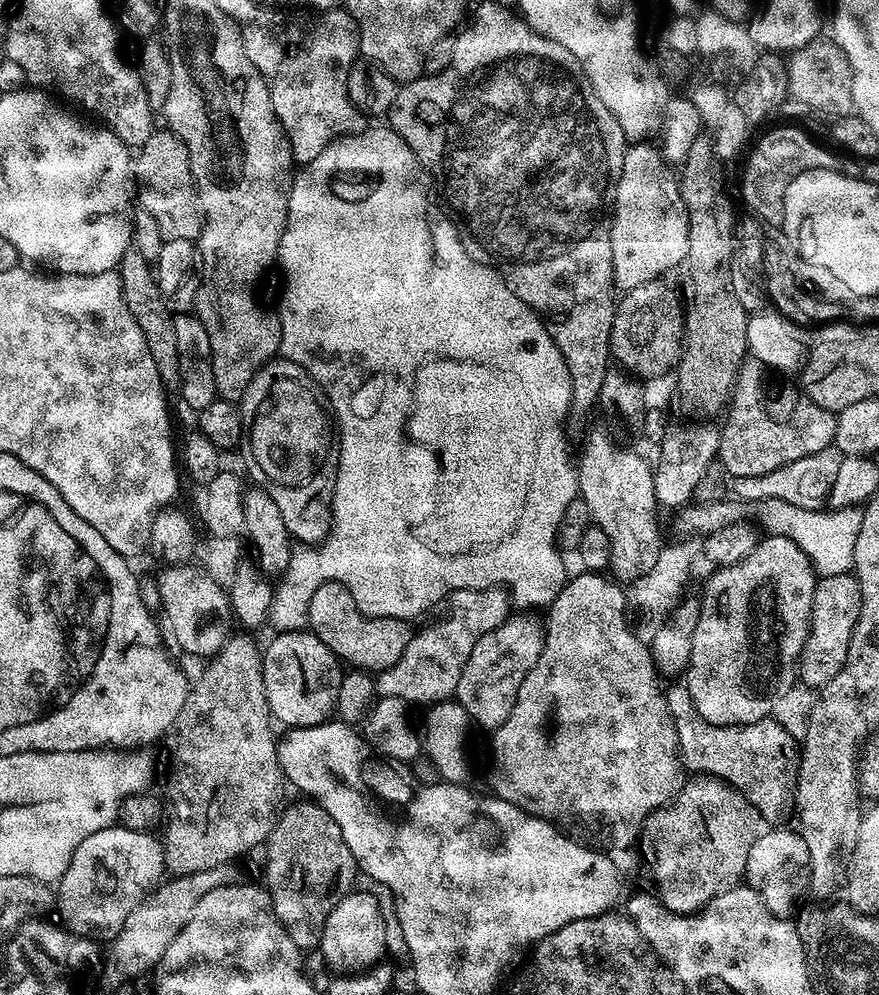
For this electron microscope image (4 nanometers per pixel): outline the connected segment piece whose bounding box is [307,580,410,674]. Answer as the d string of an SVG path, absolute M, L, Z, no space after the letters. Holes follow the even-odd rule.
M327 580L318 586L318 590L314 590L314 594L310 594L307 627L314 630L317 636L328 638L331 637L336 620L340 620L340 628L344 631L343 663L369 674L379 674L385 672L390 666L394 666L394 662L402 658L402 650L406 650L408 645L409 621L362 614L362 610L358 610L358 606L354 604L354 594L346 590L342 582ZM328 604L344 605L341 608L328 608Z

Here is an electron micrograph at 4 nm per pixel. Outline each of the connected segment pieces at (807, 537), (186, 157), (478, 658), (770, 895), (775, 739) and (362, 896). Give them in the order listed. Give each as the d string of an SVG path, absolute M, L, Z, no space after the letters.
M763 500L758 504L758 510L760 510L760 520L764 523L765 529L763 531L773 536L785 536L793 540L807 554L812 567L816 569L820 576L833 576L834 574L851 573L853 571L852 551L854 550L854 542L858 538L858 530L862 530L863 511L855 507L819 511L798 509L788 502L778 500Z
M171 130L153 131L152 137L140 145L134 160L134 180L138 185L138 204L141 209L154 214L165 240L199 241L200 231L204 228L204 214L200 203L200 195L196 192L196 180L190 170L190 154L179 136Z
M516 615L504 620L502 626L490 630L490 634L482 634L482 638L474 642L474 650L470 650L466 666L462 666L462 678L458 678L454 699L463 706L475 727L477 724L480 728L495 730L506 722L516 701L518 686L522 686L526 674L534 662L538 662L538 654L542 654L544 649L543 627L526 620L522 617L525 615Z
M769 829L750 848L745 881L749 887L755 889L772 914L789 919L792 914L790 912L795 911L796 900L804 890L806 892L809 889L809 868L810 852L797 831Z
M680 682L671 689L667 689L670 714L674 718L674 726L678 730L678 742L680 743L680 762L689 773L699 774L704 778L715 778L724 781L731 788L737 788L749 802L764 816L765 821L772 822L780 816L783 810L783 800L790 796L790 785L794 776L787 772L788 760L795 761L798 756L797 741L792 741L792 736L776 721L776 718L739 724L738 726L714 726L694 710L694 702L690 698L690 690L687 683Z
M353 890L344 896L322 930L318 949L325 955L327 967L336 974L363 972L385 959L384 951L388 948L388 924L384 921L384 912L380 909L380 900L372 892Z

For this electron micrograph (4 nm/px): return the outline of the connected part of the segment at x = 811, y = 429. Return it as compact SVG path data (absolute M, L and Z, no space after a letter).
M745 359L744 365L740 367L736 390L732 393L732 402L726 409L724 428L719 429L718 460L719 463L724 463L729 477L754 478L756 475L769 474L772 470L797 462L800 458L806 458L807 455L816 454L824 447L833 445L837 413L817 406L799 387L776 388L772 379L774 379L773 373L757 360Z

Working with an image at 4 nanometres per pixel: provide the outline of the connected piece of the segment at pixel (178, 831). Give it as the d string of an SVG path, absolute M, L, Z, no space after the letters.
M233 635L224 643L224 649L211 659L208 669L201 674L191 685L188 698L184 703L184 708L178 714L174 725L174 736L177 736L176 745L172 748L172 773L168 776L168 800L166 796L166 823L163 825L162 843L164 845L164 866L172 876L194 874L195 871L210 870L211 867L218 867L220 864L227 864L235 861L235 856L244 856L251 848L256 848L267 841L268 835L272 833L272 825L275 824L278 809L281 807L280 795L286 789L284 771L278 762L276 753L277 737L272 736L272 712L268 709L266 702L266 686L262 678L261 649L256 649L255 644L248 638L249 635Z

